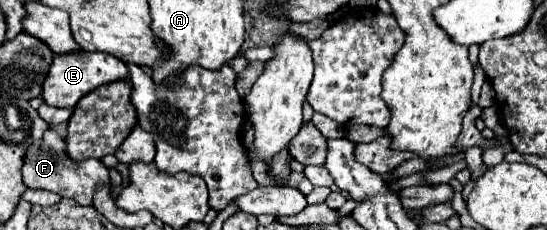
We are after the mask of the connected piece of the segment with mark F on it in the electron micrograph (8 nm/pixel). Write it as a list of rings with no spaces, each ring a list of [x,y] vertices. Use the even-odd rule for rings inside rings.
[[[52,127],[44,133],[40,143],[34,143],[24,155],[22,179],[28,189],[46,189],[58,193],[62,197],[70,197],[80,205],[92,205],[92,193],[98,185],[108,185],[110,175],[108,169],[102,165],[100,159],[86,159],[86,161],[70,161],[64,155],[64,137],[60,137]]]

